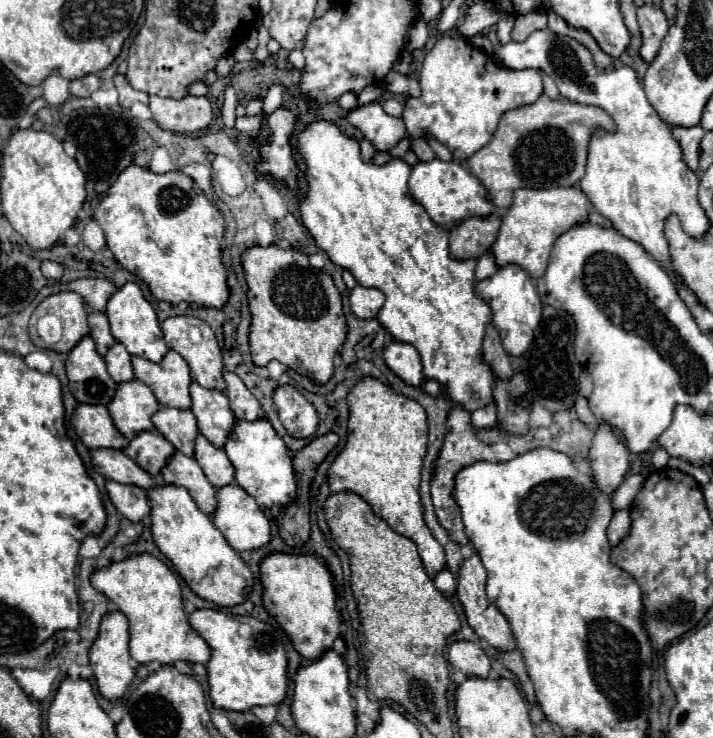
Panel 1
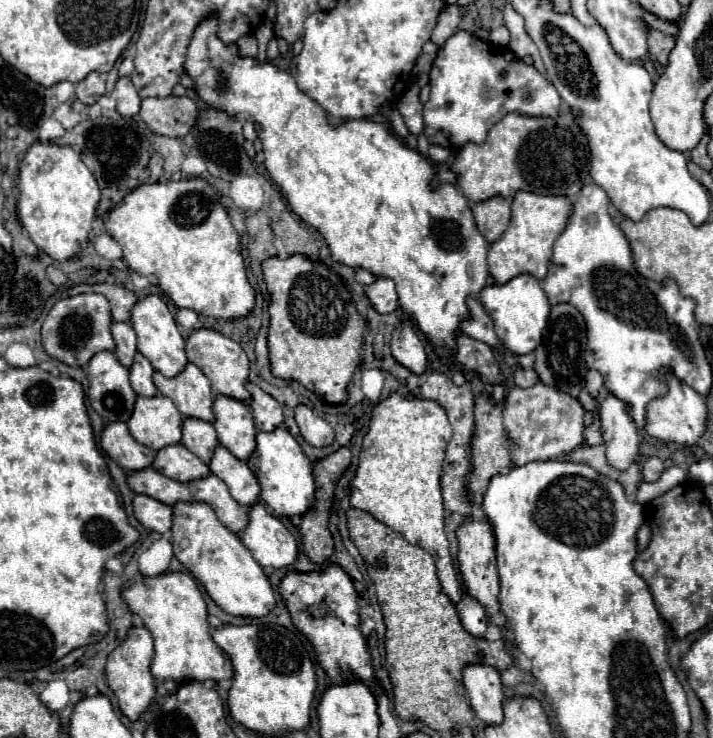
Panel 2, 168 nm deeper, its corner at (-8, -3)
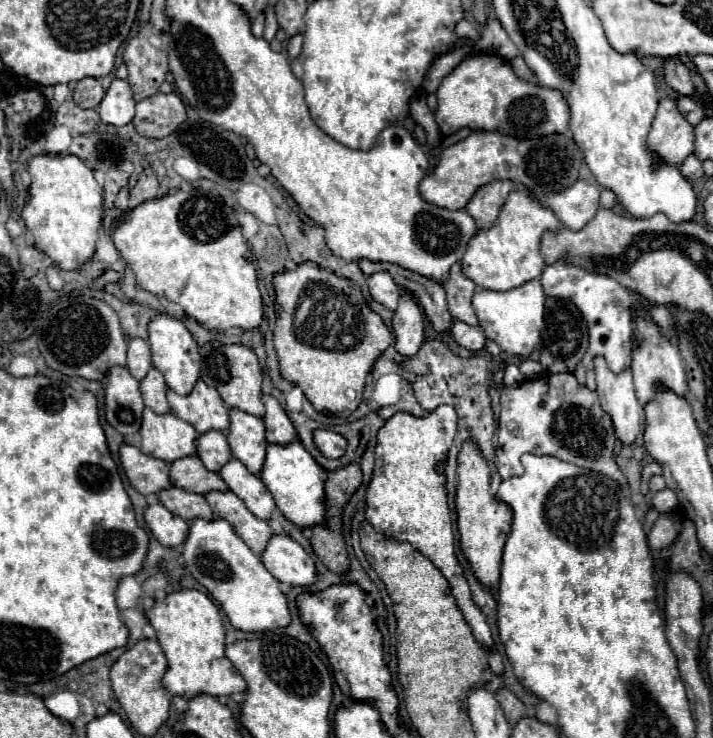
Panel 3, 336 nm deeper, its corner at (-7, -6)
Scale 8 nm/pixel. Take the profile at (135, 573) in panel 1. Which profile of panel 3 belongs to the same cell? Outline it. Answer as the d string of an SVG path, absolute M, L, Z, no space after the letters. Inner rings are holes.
M179 590L171 592L165 600L155 600L153 610L147 612L151 626L157 632L157 640L169 660L169 668L163 678L163 686L173 696L187 700L197 694L231 696L245 692L245 680L235 672L233 664L225 656L225 628L217 604L203 592Z

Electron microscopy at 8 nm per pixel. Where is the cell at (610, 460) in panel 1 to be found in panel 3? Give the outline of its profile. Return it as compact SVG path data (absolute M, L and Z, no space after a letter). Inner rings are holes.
M595 356L593 370L601 406L613 418L617 440L621 440L625 446L631 446L641 430L643 412L643 406L635 396L631 368L623 370L621 374L615 374L609 370L603 356Z

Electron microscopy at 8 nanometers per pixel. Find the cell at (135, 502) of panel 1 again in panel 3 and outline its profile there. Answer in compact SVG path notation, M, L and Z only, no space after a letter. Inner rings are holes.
M153 504L145 512L145 520L153 536L167 548L181 546L187 540L189 524L179 516L171 514L163 504Z

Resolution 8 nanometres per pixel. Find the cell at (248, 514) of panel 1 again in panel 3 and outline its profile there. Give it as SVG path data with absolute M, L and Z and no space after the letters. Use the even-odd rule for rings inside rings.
M275 534L261 554L261 562L265 568L275 574L275 578L287 586L301 586L309 588L317 580L315 562L311 556L291 538Z

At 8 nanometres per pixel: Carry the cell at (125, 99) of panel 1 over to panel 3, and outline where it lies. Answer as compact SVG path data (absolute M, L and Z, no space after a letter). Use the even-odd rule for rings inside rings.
M115 78L107 88L105 98L99 104L99 116L105 124L125 126L135 116L135 100L127 80Z

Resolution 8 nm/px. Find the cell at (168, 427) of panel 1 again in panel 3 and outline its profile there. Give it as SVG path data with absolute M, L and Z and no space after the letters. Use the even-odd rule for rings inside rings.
M211 430L197 438L197 452L205 468L211 472L219 472L233 458L225 432L217 430Z

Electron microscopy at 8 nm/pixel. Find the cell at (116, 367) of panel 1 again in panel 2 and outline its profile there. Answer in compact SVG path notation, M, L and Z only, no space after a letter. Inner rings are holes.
M136 353L136 359L134 359L132 367L130 367L130 385L132 385L132 389L138 395L152 397L152 395L158 393L156 387L154 387L154 383L152 383L152 373L154 371L152 371L150 361L144 355Z

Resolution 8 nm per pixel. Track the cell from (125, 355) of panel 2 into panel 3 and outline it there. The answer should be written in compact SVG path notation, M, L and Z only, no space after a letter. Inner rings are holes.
M135 338L135 340L129 342L127 368L129 368L129 372L131 372L137 380L143 380L143 378L147 376L147 370L153 368L153 362L151 362L151 348L147 346L145 340Z

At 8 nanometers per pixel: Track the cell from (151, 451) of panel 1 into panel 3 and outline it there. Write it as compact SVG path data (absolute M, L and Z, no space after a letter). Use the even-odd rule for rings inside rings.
M197 456L171 462L171 482L187 492L195 492L203 496L213 490L219 490L219 492L229 490L229 486L221 480L221 476L215 472L209 472Z

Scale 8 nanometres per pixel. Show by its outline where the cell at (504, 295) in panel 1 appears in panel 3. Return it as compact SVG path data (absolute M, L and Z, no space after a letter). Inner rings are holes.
M529 280L507 292L479 290L473 298L473 308L487 340L499 344L505 352L529 356L541 342L541 331L545 328L545 294L539 280Z

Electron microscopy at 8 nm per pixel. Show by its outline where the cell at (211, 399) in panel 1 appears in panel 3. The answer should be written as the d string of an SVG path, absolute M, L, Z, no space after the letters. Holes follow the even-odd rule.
M233 408L227 440L231 446L233 458L241 460L247 466L247 470L251 470L253 474L259 474L263 468L265 450L267 450L263 420Z

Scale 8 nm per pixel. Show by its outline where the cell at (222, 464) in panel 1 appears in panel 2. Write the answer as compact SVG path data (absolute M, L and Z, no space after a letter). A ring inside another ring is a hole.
M222 445L216 447L214 457L208 467L216 477L220 477L228 485L230 495L238 503L252 505L258 501L260 487L258 487L254 473L250 471L250 467L244 461L236 459L226 447L222 447Z

